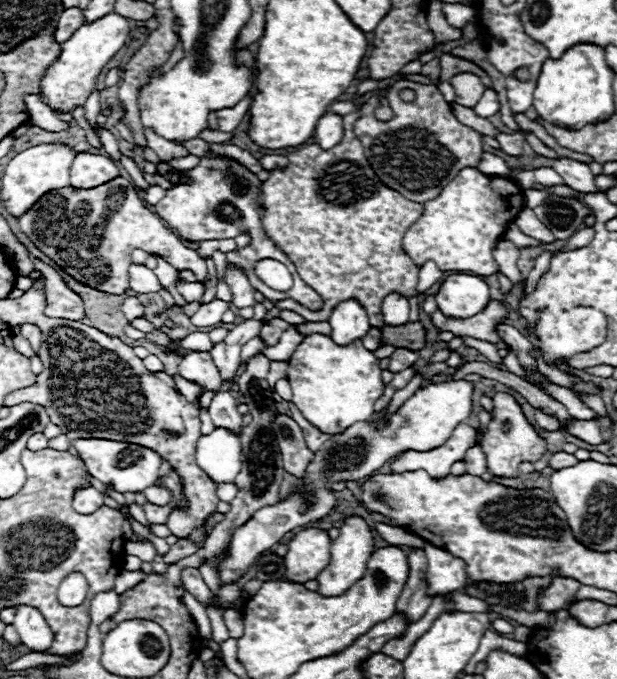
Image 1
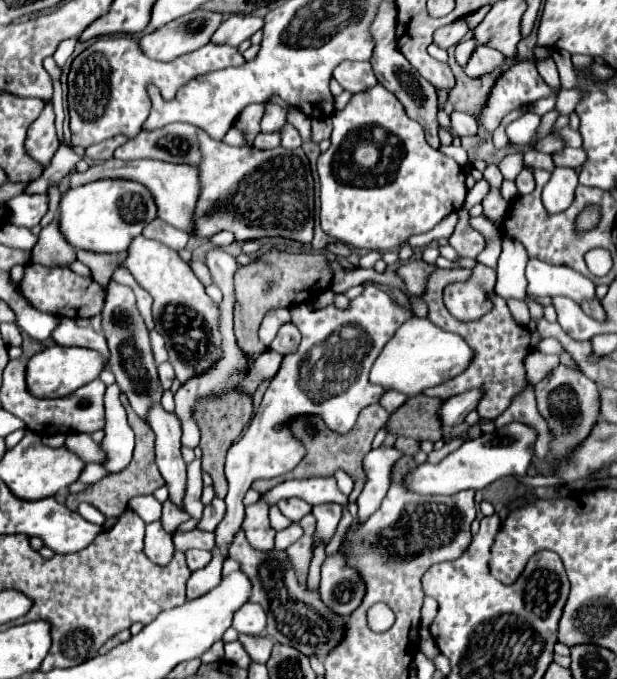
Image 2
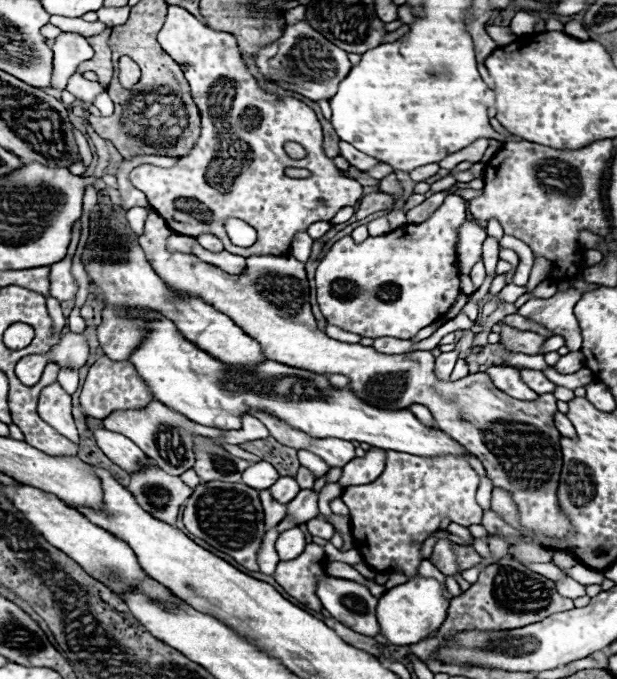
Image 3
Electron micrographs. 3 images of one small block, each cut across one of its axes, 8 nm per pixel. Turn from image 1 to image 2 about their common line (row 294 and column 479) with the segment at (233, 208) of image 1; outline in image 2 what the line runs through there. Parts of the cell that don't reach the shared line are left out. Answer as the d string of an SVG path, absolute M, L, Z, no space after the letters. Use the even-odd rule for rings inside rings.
M476 264L472 278L462 284L450 284L444 288L444 304L450 314L462 322L472 322L482 318L492 302L486 298L488 292L494 292L496 272L484 264Z

